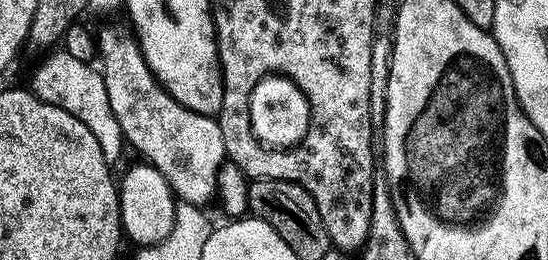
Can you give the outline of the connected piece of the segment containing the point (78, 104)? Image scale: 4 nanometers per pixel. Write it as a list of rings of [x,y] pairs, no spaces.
[[[57,50],[49,57],[51,58],[33,76],[32,93],[77,116],[97,136],[107,164],[114,165],[123,152],[123,146],[125,148],[125,139],[116,117],[113,116],[102,73],[90,63],[71,56],[69,51]]]

